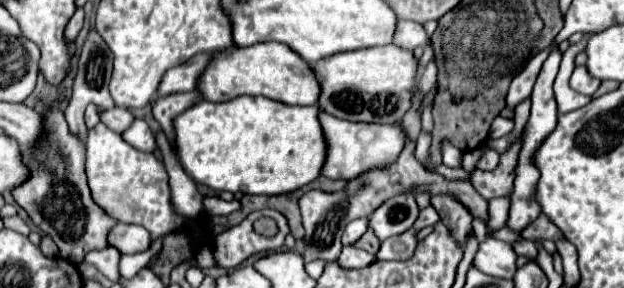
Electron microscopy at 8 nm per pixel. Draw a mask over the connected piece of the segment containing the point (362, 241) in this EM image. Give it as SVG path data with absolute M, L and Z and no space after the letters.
M367 230L367 232L365 232L365 236L363 236L363 238L359 238L359 242L355 242L355 246L357 246L357 248L367 250L369 254L377 254L379 244L381 244L381 242L375 238L375 234L371 234L371 230Z

